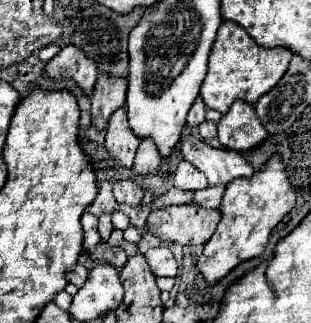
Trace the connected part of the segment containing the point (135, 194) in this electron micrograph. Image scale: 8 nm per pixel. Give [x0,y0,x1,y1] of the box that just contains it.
[113,178,145,206]

